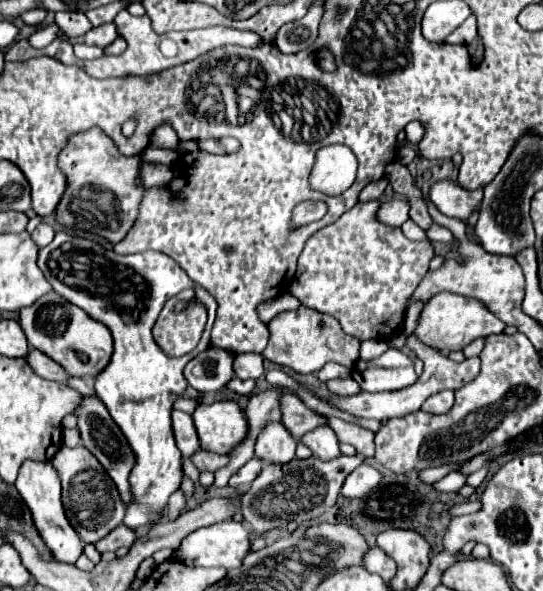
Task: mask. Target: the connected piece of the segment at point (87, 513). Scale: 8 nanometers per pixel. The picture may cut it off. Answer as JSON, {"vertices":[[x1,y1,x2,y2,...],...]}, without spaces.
{"vertices":[[61,448,57,456,51,460,51,464,57,468,57,474,61,478,63,508,67,520,85,544,97,544,123,522,125,502,121,500,113,480,109,480,109,474,101,468,97,458,87,448]]}

